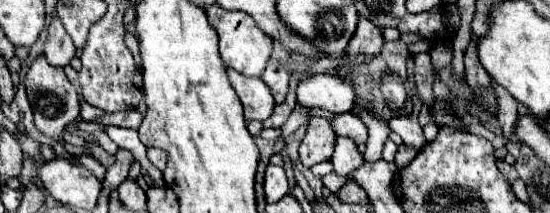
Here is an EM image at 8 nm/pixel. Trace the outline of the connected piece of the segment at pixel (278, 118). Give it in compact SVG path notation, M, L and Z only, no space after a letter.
M291 82L291 90L289 90L285 102L283 102L283 104L277 104L275 110L273 110L273 116L269 116L269 120L263 122L265 128L277 128L277 126L283 126L283 124L287 122L289 114L291 114L293 108L295 108L295 92L293 92L293 90L295 90L295 86L293 86L293 82Z

